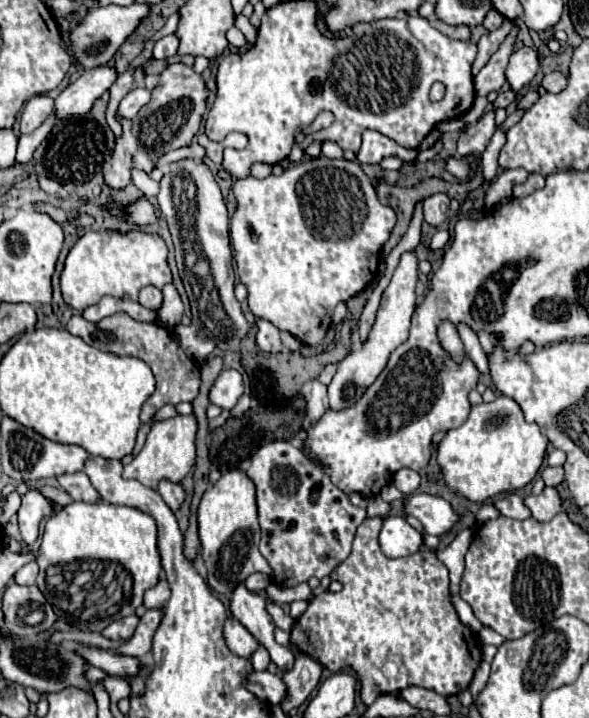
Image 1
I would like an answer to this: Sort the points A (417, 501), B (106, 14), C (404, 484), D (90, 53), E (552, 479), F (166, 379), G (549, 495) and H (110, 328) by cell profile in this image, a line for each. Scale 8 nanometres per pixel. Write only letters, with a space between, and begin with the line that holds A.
A
B D
C
E
F H
G

